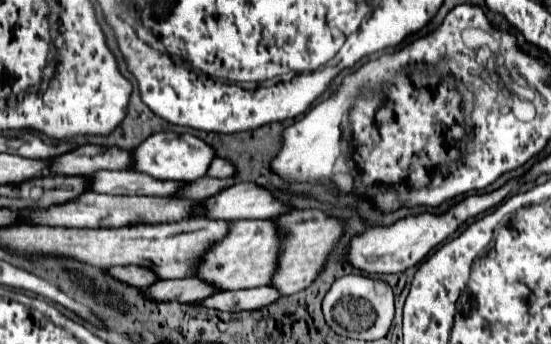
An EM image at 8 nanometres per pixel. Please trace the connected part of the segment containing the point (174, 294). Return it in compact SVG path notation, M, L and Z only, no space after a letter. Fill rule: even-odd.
M195 276L181 280L159 280L153 286L145 288L145 294L153 300L177 300L177 302L199 302L217 292L221 290Z

